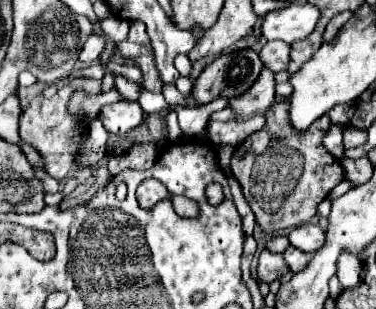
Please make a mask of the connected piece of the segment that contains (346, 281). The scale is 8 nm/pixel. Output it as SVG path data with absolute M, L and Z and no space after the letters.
M344 251L338 259L338 279L342 289L352 289L358 283L360 277L360 261L356 255L350 255L348 251Z

